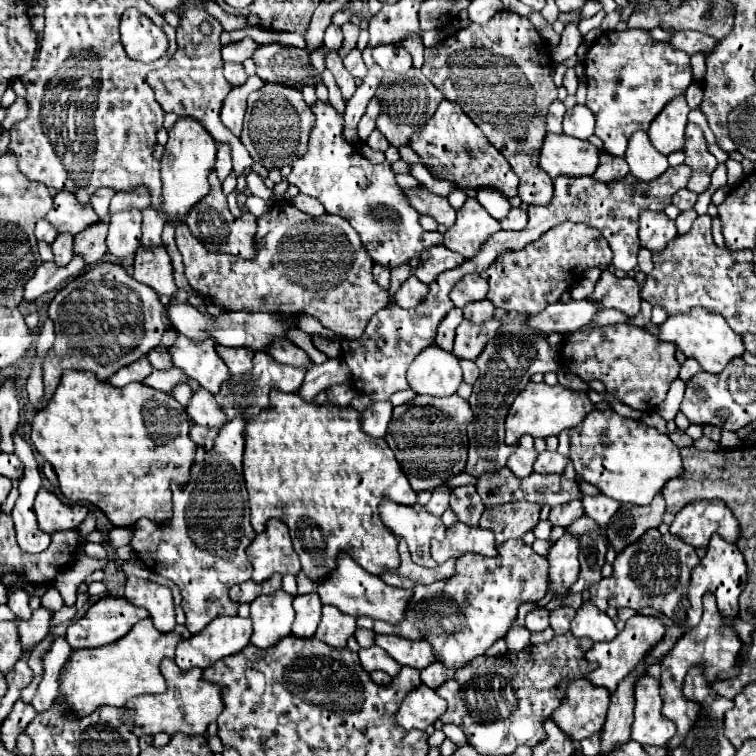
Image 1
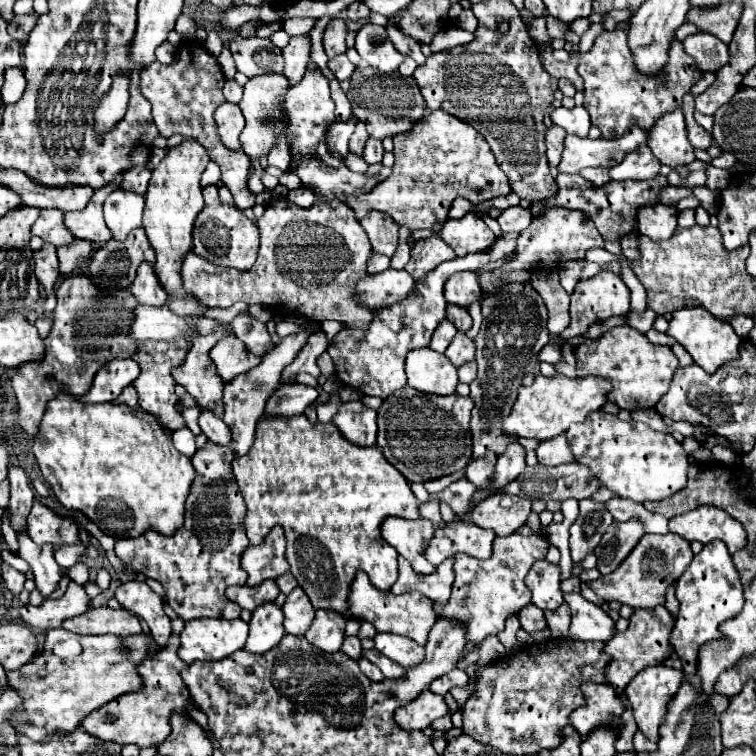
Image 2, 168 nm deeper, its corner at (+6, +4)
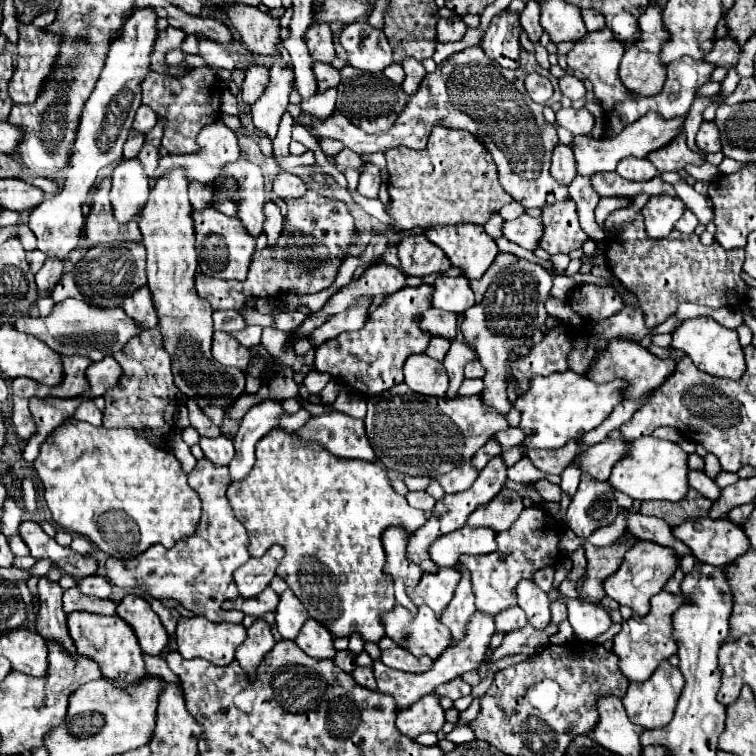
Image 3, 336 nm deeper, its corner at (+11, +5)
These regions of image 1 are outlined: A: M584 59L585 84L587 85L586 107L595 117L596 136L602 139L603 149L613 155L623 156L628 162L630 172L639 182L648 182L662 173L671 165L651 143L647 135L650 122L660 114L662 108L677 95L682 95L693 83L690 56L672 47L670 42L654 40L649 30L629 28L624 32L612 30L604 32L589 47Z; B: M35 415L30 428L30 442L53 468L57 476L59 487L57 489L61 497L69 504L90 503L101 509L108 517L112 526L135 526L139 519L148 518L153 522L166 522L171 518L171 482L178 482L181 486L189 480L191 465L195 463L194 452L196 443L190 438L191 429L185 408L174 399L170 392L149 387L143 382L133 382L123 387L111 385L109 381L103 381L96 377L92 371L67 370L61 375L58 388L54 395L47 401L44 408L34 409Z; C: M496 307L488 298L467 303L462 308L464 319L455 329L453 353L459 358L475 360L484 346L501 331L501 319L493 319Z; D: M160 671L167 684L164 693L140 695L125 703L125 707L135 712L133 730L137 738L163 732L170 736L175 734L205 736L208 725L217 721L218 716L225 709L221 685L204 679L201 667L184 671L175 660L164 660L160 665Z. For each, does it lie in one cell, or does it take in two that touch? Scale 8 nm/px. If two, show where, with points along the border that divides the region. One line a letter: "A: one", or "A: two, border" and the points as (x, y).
A: two, border (646, 132), (640, 129), (631, 136), (627, 141), (623, 156)
B: one
C: two, border (464, 318), (471, 319), (474, 322), (483, 322), (492, 318)
D: one

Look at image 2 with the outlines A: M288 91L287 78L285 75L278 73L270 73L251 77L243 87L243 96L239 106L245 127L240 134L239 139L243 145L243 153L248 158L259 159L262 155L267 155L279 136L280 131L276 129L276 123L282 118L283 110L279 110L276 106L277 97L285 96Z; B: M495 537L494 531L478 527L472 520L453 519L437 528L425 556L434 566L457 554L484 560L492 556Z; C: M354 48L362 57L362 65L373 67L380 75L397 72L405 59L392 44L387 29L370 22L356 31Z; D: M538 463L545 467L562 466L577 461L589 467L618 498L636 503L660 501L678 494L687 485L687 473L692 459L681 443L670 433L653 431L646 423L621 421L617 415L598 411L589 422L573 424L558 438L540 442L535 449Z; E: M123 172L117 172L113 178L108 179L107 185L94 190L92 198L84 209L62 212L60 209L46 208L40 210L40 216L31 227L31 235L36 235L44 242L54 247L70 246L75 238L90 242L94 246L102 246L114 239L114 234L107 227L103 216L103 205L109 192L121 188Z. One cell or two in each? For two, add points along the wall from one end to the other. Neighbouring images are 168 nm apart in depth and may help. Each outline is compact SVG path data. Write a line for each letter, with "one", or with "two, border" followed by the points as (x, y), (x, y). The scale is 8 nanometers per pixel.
A: one
B: one
C: one
D: two, border (565, 434), (568, 439), (569, 449), (575, 459)
E: two, border (65, 212), (65, 226), (74, 238)

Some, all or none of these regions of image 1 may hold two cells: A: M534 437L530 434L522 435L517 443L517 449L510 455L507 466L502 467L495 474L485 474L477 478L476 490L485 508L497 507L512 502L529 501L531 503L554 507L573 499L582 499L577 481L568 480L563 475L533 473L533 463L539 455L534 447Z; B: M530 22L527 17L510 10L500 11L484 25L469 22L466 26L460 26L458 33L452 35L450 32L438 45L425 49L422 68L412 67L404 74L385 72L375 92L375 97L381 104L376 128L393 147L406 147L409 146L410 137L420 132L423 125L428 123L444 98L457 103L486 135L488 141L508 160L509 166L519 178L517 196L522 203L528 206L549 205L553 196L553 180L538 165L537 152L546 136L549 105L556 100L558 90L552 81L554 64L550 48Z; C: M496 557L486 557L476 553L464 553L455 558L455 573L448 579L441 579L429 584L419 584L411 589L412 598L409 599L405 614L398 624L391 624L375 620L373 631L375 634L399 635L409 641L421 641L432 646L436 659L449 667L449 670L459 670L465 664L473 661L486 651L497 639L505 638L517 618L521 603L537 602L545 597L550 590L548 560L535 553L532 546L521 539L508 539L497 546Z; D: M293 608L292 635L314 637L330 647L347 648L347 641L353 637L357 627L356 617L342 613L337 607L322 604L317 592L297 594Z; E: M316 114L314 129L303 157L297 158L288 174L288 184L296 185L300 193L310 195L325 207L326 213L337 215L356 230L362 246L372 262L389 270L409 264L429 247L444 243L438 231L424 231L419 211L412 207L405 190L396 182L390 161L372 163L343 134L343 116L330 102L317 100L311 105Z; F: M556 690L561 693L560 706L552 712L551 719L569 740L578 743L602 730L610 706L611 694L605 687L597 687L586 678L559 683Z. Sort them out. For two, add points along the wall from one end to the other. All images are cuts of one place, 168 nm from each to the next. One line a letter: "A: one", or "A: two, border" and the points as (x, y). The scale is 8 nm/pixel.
A: two, border (507, 465), (518, 477), (526, 476), (532, 472)
B: two, border (421, 68), (421, 72), (445, 97)
C: one
D: two, border (323, 604), (321, 607), (321, 617), (313, 636)
E: one
F: one

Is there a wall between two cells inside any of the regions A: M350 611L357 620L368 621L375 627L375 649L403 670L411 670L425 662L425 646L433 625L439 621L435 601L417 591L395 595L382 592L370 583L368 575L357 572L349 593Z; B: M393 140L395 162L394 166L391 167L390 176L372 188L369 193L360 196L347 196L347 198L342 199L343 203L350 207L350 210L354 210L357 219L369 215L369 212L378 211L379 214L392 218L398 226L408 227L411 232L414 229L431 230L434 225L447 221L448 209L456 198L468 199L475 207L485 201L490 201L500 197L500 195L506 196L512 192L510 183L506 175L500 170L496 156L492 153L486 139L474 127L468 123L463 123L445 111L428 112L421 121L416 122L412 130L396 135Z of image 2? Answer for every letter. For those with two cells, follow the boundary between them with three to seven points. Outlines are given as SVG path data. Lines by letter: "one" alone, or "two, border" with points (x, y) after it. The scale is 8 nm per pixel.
A: two, border (376, 633), (378, 631), (403, 634), (424, 647)
B: one

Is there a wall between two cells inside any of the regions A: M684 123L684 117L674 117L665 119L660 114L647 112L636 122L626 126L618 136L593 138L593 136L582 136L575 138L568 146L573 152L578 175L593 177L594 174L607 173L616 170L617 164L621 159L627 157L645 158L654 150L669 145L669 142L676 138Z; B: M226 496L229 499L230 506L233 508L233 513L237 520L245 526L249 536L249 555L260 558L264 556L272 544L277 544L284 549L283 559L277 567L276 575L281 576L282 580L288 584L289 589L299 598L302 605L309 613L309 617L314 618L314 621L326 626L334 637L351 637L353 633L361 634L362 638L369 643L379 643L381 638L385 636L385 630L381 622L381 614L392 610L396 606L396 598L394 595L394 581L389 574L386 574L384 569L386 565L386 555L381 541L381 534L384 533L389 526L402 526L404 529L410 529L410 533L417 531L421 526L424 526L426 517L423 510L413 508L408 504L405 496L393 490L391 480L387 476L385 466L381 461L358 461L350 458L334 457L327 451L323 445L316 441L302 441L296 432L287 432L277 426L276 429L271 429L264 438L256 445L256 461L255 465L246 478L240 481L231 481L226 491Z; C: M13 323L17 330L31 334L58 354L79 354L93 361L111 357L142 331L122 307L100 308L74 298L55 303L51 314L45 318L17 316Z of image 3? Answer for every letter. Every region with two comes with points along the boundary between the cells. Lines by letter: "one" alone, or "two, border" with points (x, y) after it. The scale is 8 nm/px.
A: one
B: one
C: one

